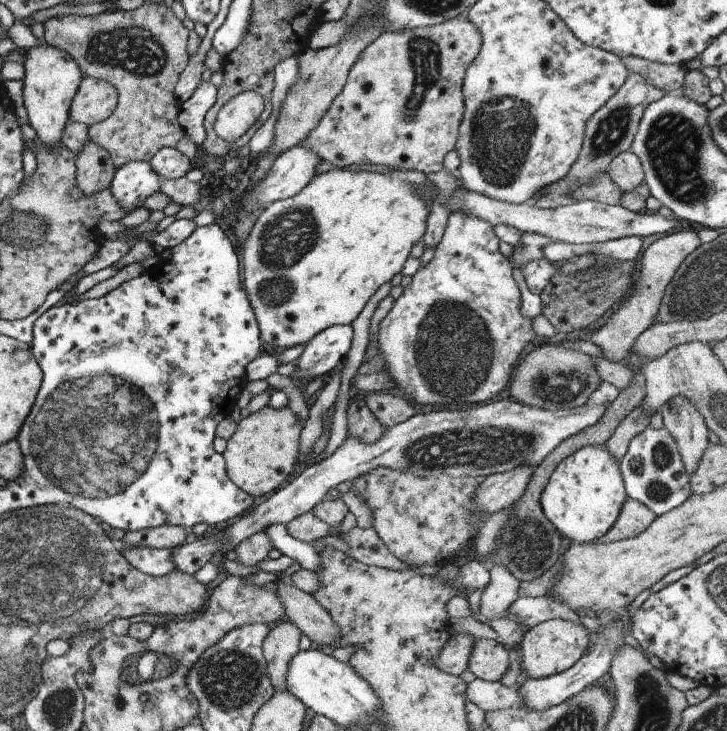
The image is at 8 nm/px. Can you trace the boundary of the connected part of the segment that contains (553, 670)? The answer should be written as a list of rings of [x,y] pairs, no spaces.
[[[550,619],[526,629],[522,635],[522,666],[526,670],[526,678],[546,678],[568,670],[574,666],[590,646],[587,628],[576,622],[563,619]]]

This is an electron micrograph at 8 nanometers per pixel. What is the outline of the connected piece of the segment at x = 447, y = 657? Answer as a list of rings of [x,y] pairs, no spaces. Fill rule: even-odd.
[[[453,633],[451,639],[448,640],[448,644],[434,658],[434,666],[440,668],[442,672],[461,676],[468,669],[468,661],[472,656],[474,644],[476,644],[476,638],[471,634]]]

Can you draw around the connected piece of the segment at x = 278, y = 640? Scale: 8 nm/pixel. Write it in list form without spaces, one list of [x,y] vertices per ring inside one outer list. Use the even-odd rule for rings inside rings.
[[[280,620],[270,626],[262,647],[267,664],[266,671],[276,691],[286,691],[286,672],[288,662],[300,650],[301,630],[290,620]]]

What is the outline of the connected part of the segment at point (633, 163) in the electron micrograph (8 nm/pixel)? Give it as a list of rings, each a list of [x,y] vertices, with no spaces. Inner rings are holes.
[[[631,150],[618,154],[610,163],[607,173],[623,193],[632,192],[636,186],[645,183],[641,162]]]

